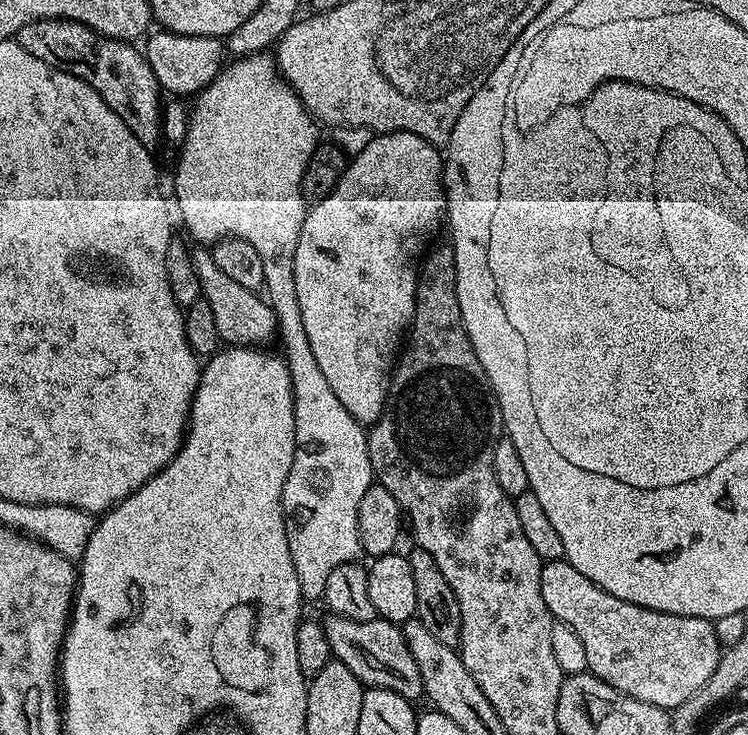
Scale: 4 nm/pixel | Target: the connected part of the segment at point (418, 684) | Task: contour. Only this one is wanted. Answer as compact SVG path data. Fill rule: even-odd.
M335 614L327 618L329 620L325 619L323 626L333 657L341 660L350 674L360 679L361 684L370 688L394 690L394 694L402 694L402 698L413 702L424 696L422 674L418 674L418 662L414 662L414 654L410 654L410 646L406 646L401 625L379 618L366 622Z

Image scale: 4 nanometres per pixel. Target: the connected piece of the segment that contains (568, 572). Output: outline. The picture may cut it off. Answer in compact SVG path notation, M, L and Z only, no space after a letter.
M565 559L549 560L543 565L542 602L546 602L559 623L570 626L574 634L578 634L586 650L588 671L602 678L602 682L614 686L614 690L622 690L622 694L638 698L638 702L650 702L650 706L658 706L658 690L664 690L666 674L680 674L680 666L718 666L722 649L714 634L713 621L697 616L666 614L622 602L622 598L614 598L614 594L606 594L606 590L594 586L586 574L578 574L578 570L574 570L574 566L570 566Z

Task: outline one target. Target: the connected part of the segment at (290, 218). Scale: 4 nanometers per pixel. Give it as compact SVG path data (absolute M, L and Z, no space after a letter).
M268 54L233 59L195 97L194 102L196 105L190 108L184 142L178 148L180 165L176 168L174 208L179 223L181 220L189 232L204 243L201 245L211 246L222 236L233 236L242 238L242 242L250 242L262 257L266 299L276 315L278 340L284 343L282 355L291 372L296 419L294 462L282 490L286 538L290 542L290 558L294 560L294 570L305 601L319 601L334 566L361 559L358 502L362 502L362 494L366 494L374 477L365 425L358 423L350 410L338 402L334 390L330 390L330 382L326 382L314 358L314 350L310 350L310 338L306 338L306 325L302 322L302 306L298 306L298 290L294 290L294 250L298 246L298 234L306 211L300 183L310 158L316 152L318 124L300 100L300 95L278 74L276 61Z

